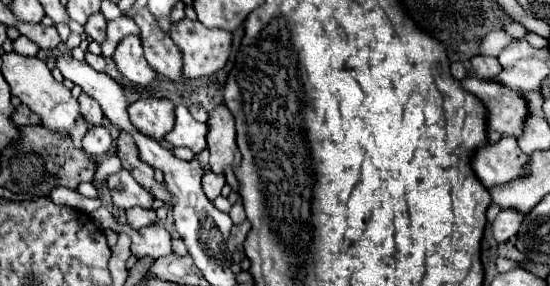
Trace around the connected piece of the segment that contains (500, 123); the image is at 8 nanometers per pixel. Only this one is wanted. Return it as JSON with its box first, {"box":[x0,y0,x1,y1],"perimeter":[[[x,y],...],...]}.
{"box":[460,77,526,143],"perimeter":[[[466,77],[460,85],[482,101],[490,143],[496,143],[502,135],[518,137],[518,131],[522,131],[522,119],[526,119],[526,105],[518,91],[502,87],[498,81],[484,81],[476,77]]]}

